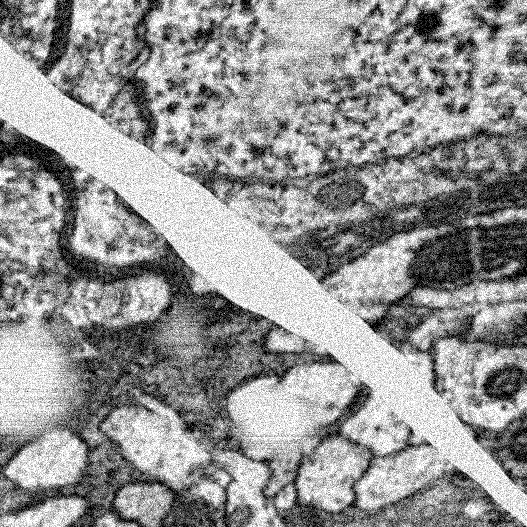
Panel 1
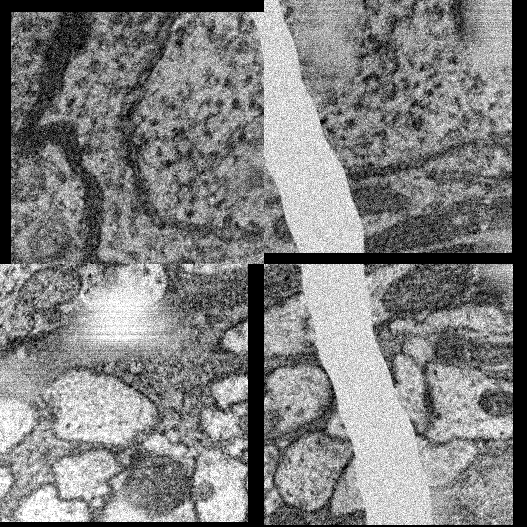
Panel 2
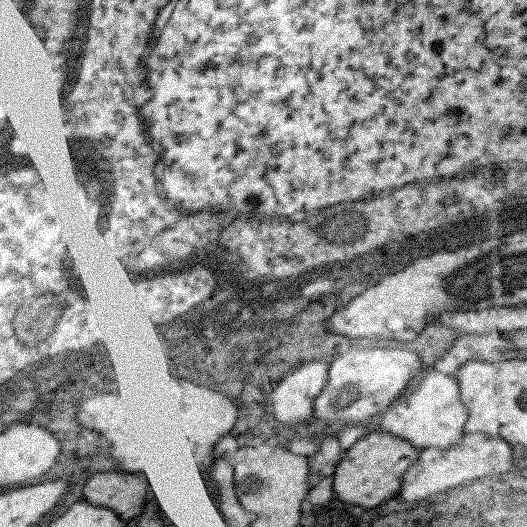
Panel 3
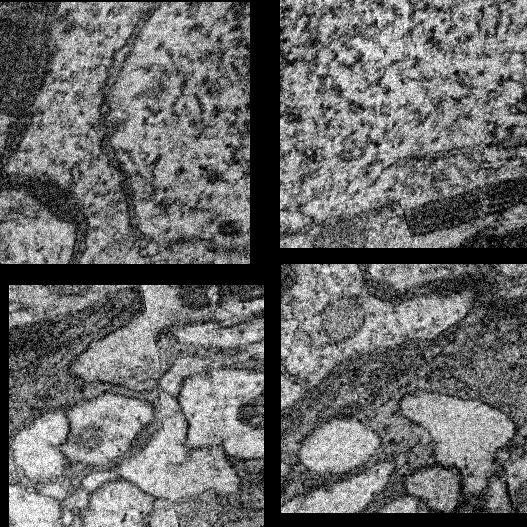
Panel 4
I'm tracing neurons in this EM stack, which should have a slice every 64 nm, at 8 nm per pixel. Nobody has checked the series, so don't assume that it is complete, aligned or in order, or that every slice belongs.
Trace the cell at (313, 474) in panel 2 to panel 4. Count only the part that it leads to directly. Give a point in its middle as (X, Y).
(115, 517)

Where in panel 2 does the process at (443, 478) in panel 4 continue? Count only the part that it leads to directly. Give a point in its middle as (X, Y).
(80, 477)

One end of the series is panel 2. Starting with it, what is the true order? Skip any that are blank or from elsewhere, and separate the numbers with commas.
2, 1, 3, 4

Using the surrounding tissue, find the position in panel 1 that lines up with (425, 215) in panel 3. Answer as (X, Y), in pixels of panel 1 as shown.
(410, 189)

